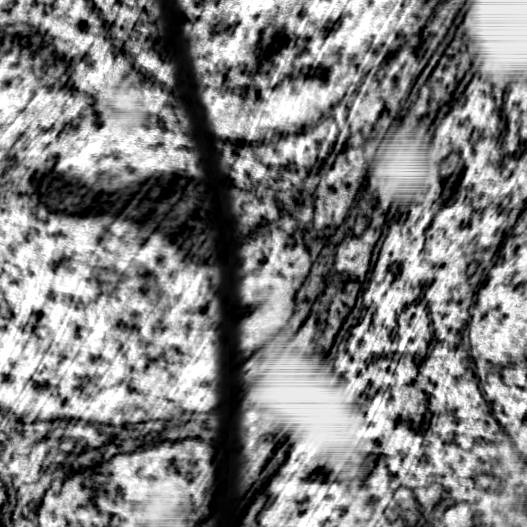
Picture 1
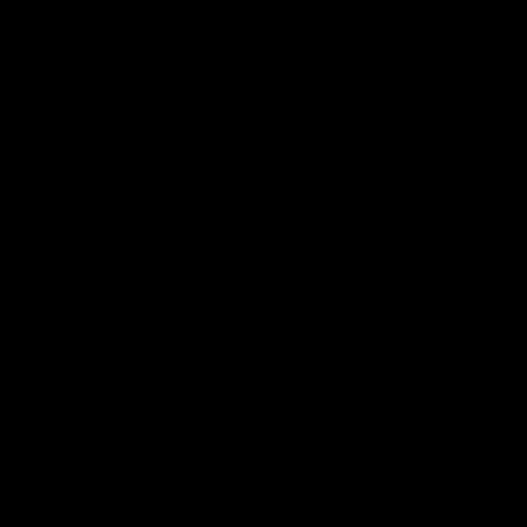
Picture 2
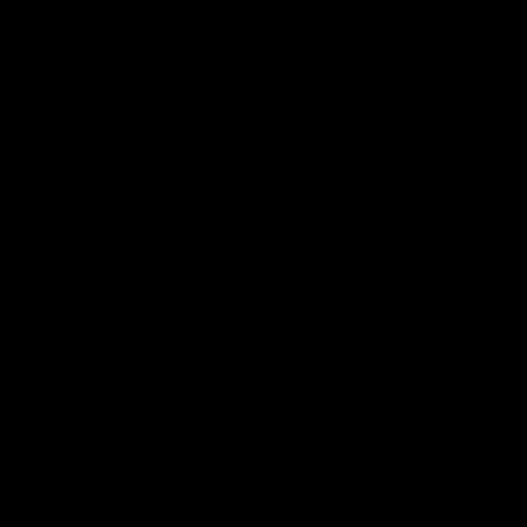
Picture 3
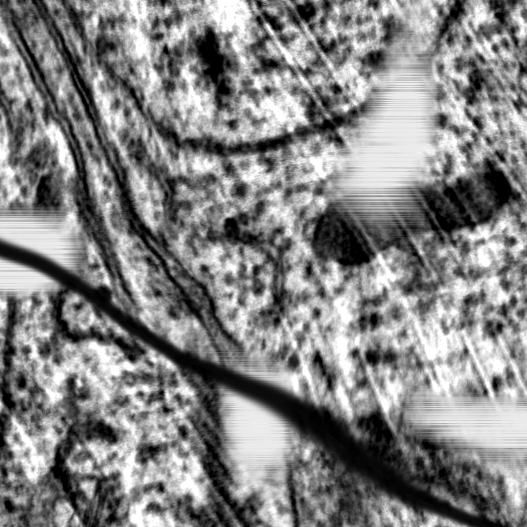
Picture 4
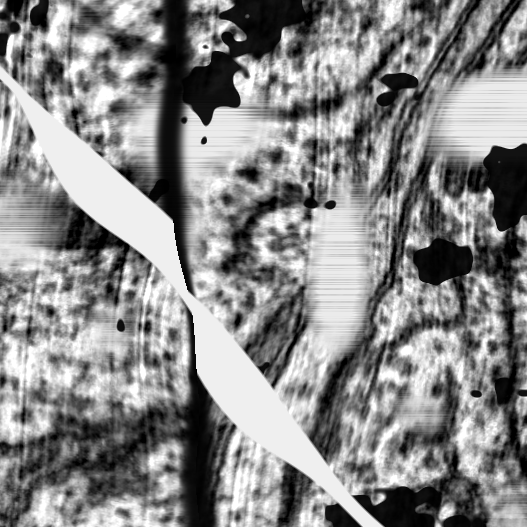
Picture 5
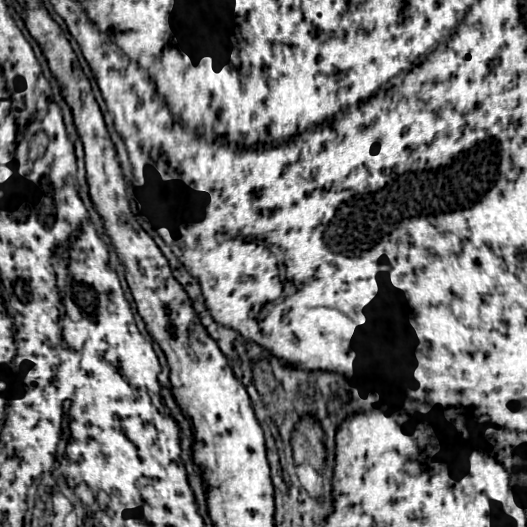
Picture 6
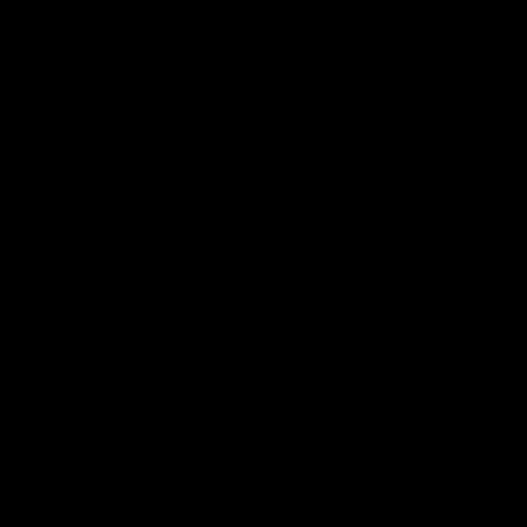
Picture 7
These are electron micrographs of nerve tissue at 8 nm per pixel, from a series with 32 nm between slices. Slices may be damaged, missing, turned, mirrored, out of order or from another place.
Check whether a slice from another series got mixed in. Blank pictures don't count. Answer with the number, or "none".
none

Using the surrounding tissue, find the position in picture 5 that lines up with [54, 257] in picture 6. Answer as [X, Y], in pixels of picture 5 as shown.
[452, 225]

